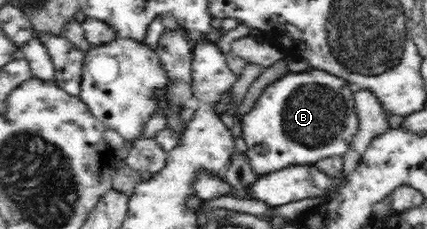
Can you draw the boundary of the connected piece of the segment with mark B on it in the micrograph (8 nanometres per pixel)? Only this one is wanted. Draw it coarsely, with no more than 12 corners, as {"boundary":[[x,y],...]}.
{"boundary":[[308,68],[242,117],[252,170],[350,151],[348,82]]}

